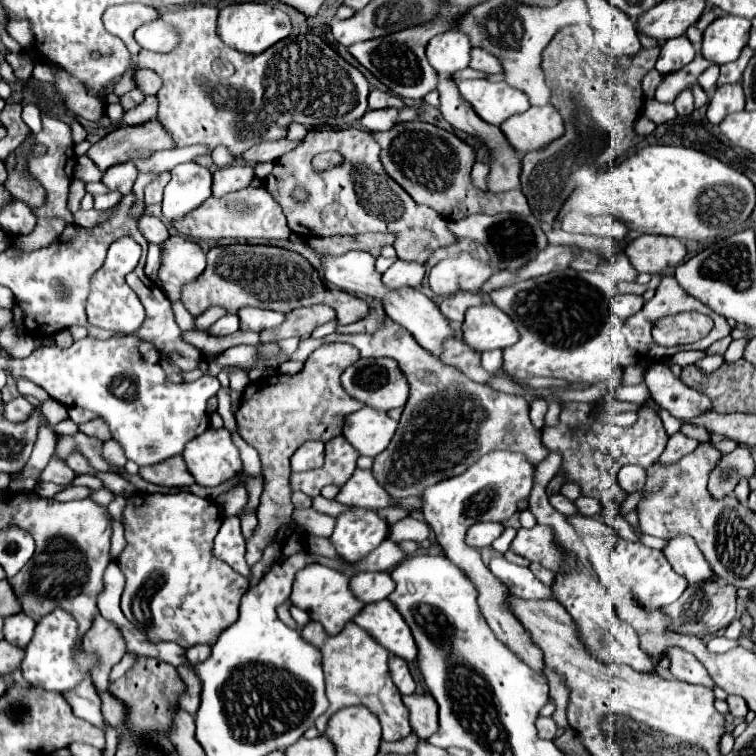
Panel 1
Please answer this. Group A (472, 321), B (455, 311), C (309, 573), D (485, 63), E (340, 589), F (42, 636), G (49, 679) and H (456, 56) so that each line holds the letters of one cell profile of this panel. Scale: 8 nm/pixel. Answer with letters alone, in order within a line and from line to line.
A
B
C E
D
F G
H

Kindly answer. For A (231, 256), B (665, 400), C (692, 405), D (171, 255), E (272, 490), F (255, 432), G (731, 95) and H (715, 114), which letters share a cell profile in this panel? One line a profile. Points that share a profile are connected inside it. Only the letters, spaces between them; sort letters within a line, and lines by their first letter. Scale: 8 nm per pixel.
A
B C
D
E F
G H

